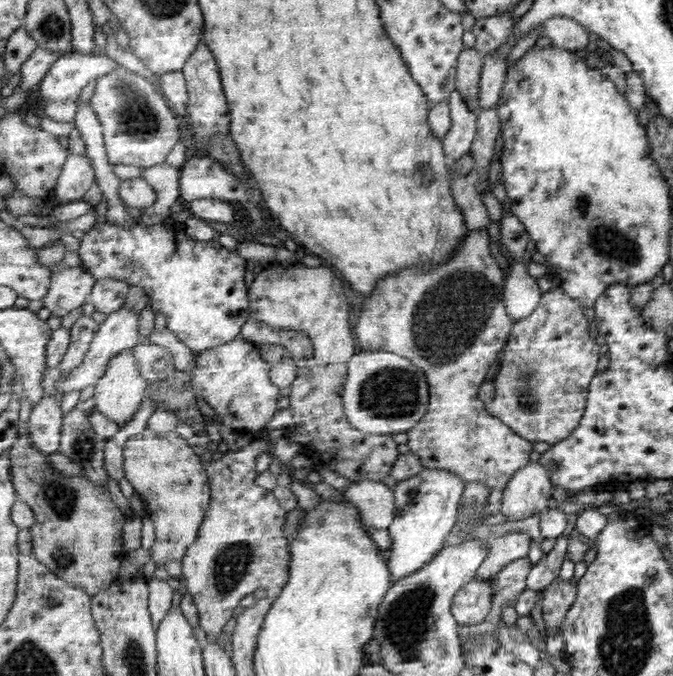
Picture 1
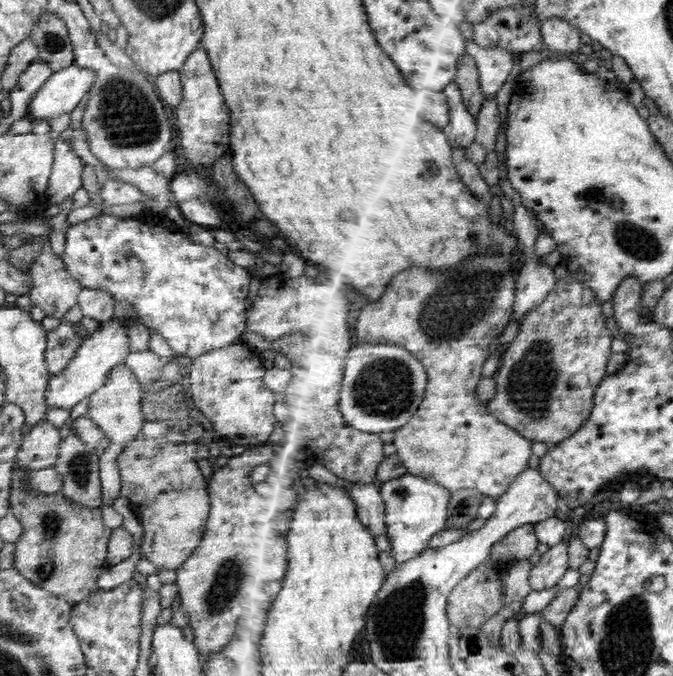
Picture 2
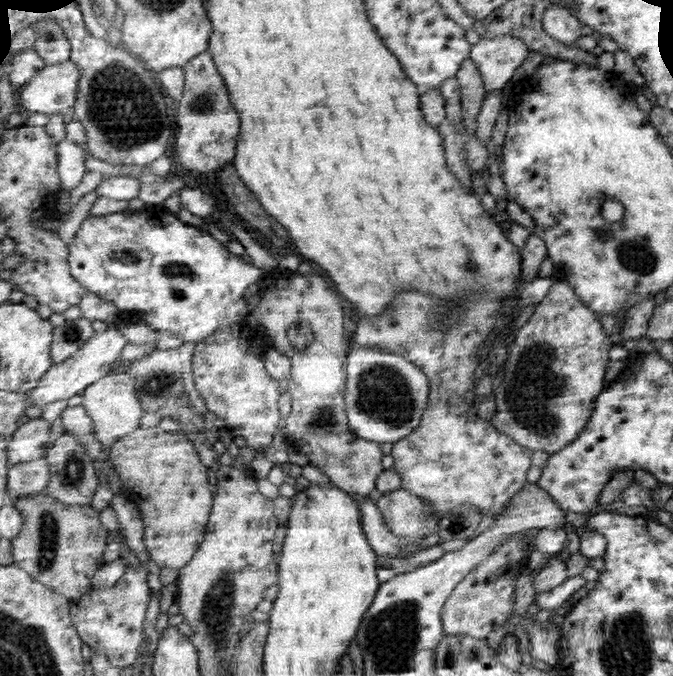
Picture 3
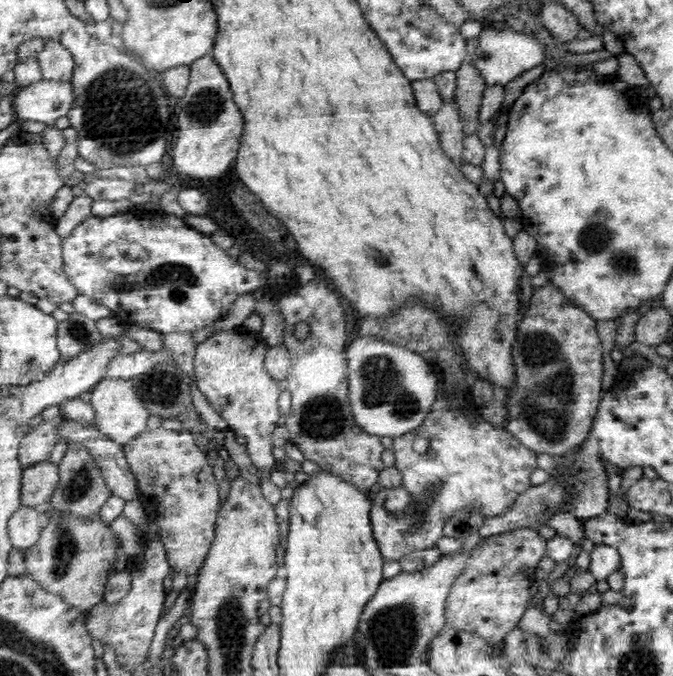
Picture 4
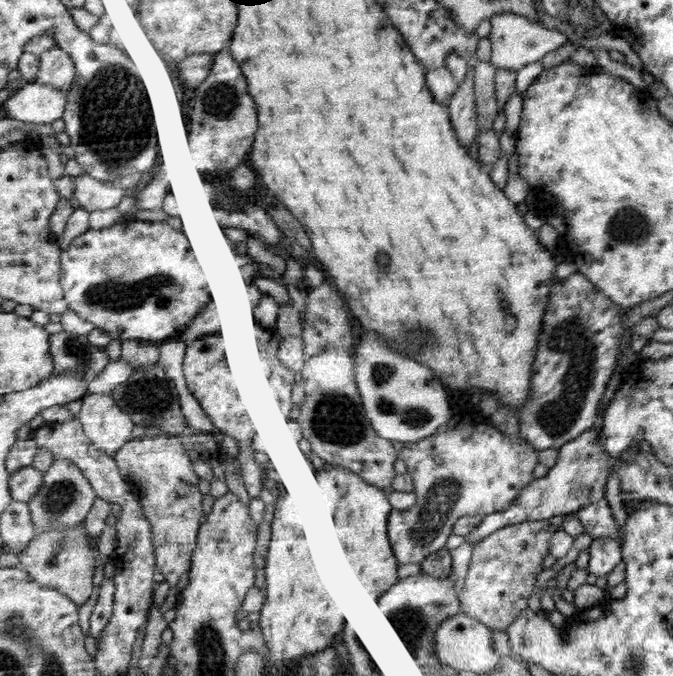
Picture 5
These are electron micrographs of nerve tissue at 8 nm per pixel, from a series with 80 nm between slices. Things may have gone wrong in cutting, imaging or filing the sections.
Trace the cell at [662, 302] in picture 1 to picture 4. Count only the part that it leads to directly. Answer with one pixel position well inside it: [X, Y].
[652, 327]

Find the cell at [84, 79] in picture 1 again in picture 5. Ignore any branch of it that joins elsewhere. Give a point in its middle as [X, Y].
[38, 103]

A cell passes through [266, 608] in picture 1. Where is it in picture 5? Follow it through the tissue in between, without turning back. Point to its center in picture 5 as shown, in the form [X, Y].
[251, 670]

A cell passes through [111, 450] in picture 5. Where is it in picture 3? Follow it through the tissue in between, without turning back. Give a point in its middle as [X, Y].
[112, 403]

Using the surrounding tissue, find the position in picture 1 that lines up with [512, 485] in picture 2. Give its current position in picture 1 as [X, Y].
[516, 485]

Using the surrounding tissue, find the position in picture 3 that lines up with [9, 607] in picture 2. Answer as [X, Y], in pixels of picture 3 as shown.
[6, 601]

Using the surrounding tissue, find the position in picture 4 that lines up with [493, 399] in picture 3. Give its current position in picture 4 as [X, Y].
[493, 393]

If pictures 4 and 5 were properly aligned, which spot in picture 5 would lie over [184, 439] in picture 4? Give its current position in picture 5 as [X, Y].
[170, 442]

